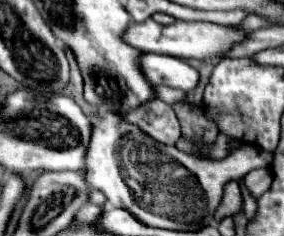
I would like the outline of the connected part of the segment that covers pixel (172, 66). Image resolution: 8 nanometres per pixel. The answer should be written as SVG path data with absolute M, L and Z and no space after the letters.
M143 53L139 55L139 69L153 85L169 85L181 91L191 91L199 81L199 73L191 65L171 55Z

